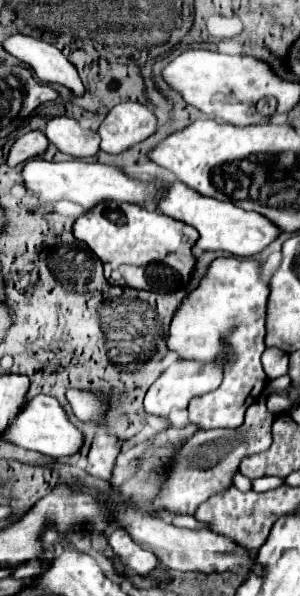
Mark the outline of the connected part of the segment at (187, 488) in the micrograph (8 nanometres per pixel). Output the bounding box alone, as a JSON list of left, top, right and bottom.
[158,399,276,515]

